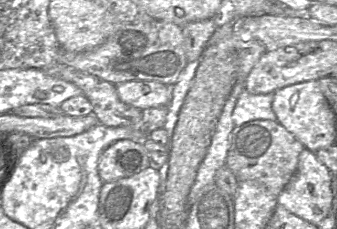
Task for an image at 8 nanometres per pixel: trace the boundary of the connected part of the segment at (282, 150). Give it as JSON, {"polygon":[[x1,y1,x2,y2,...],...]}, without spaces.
{"polygon":[[253,120,234,127,226,165,239,182,256,181,278,196,297,171,303,144,279,122]]}

